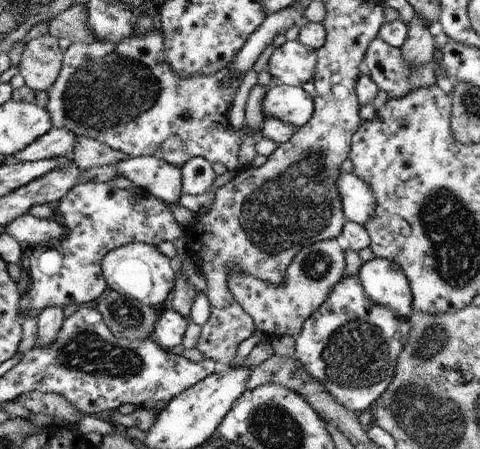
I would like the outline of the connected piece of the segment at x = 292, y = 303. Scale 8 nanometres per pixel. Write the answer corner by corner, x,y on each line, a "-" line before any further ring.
333,237
302,247
287,266
281,285
269,285
253,275
231,267
225,288
230,298
249,313
257,330
274,338
283,335
296,337
305,320
313,315
313,311
317,311
317,307
321,307
333,287
344,277
345,256
337,238

